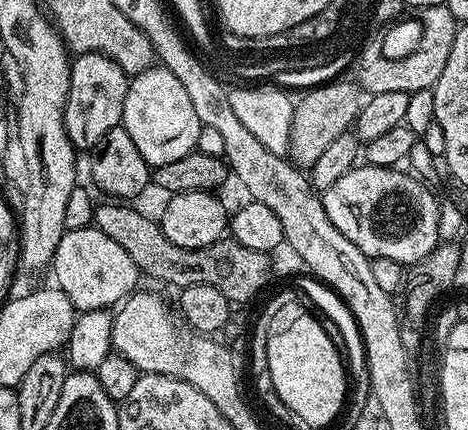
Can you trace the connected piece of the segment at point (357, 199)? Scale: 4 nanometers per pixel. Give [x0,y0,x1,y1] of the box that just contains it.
[321,163,442,266]

